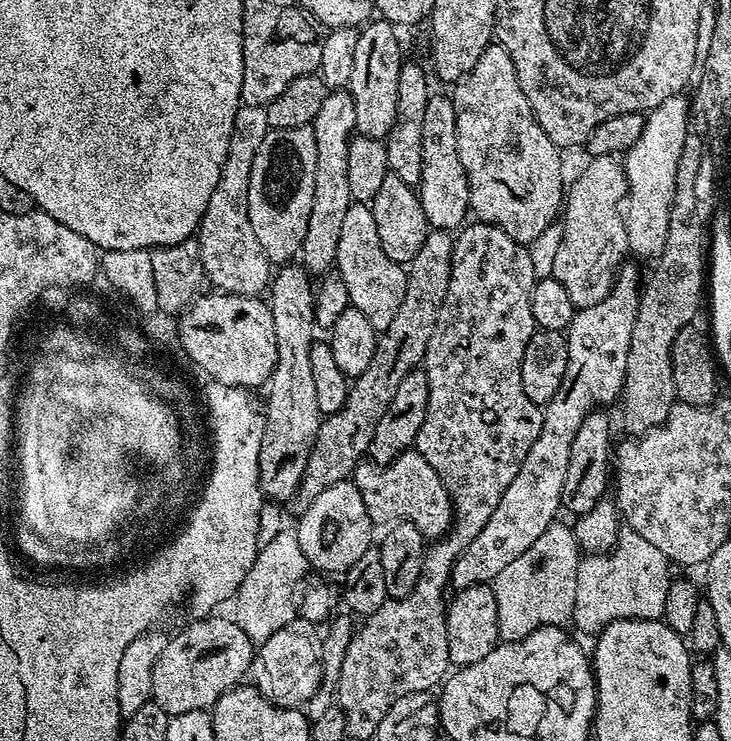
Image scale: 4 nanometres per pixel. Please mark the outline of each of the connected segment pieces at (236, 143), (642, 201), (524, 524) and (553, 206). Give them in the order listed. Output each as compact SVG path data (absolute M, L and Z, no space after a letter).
M240 105L238 114L234 114L230 150L226 150L220 181L214 186L214 194L210 194L210 202L200 220L198 243L202 270L207 283L225 294L259 297L270 284L270 261L262 246L258 246L258 238L254 238L254 226L250 226L248 213L250 170L254 154L258 146L262 146L262 138L266 138L268 130L267 107Z
M683 95L671 96L662 106L647 113L644 129L634 146L623 153L622 163L628 179L626 223L628 247L635 256L655 261L666 246L673 197L673 175L678 170L682 144L686 139L689 101Z
M631 262L625 263L616 273L610 294L606 294L602 302L594 302L594 306L586 306L574 314L566 330L568 357L562 386L558 386L558 394L543 405L542 430L538 430L534 446L530 446L522 466L518 466L514 482L506 486L502 502L498 502L494 514L490 514L490 522L482 526L482 534L478 534L454 562L450 579L453 589L469 588L472 584L491 585L498 573L510 566L514 558L522 558L557 519L556 511L559 513L562 508L562 482L566 482L566 466L570 466L570 446L574 446L578 426L582 426L590 413L608 406L604 404L615 405L621 399L630 330L634 330L641 287L642 276L636 273Z
M499 42L488 44L486 50L482 50L478 62L474 62L474 70L470 70L468 75L451 89L450 95L454 102L454 118L458 122L458 158L462 158L462 166L466 170L468 189L470 190L468 203L475 219L506 230L506 234L510 234L510 238L514 238L519 244L525 246L532 244L534 238L541 236L561 215L562 205L566 200L566 179L564 180L563 174L560 173L561 149L557 148L554 142L550 142L550 138L546 138L546 130L542 130L542 126L538 126L538 122L534 118L534 110L530 110L530 102L526 102L526 94L522 94L522 86L518 86L518 74L514 74L514 62L511 60L510 54L506 54L506 50Z

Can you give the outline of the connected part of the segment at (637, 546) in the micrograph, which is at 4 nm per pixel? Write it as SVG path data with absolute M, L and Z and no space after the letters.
M621 529L617 533L616 543L607 552L589 553L581 557L575 576L576 590L571 619L573 625L576 624L584 632L596 634L610 621L661 619L665 610L666 590L671 584L668 568L670 569L670 562L658 546L632 529Z

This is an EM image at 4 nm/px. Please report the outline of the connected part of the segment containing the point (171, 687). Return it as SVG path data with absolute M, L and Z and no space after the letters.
M209 614L193 619L173 640L165 643L153 668L151 699L155 707L168 713L169 717L187 712L211 709L217 695L237 687L240 680L249 675L254 655L250 638L227 615Z

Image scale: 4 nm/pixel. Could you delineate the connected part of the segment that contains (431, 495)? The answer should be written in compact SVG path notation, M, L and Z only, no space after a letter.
M398 452L383 466L367 463L356 465L354 483L358 494L362 494L362 502L366 502L366 514L370 514L373 525L387 526L397 520L414 522L425 538L439 538L451 528L452 500L442 478L438 478L434 466L420 452Z

